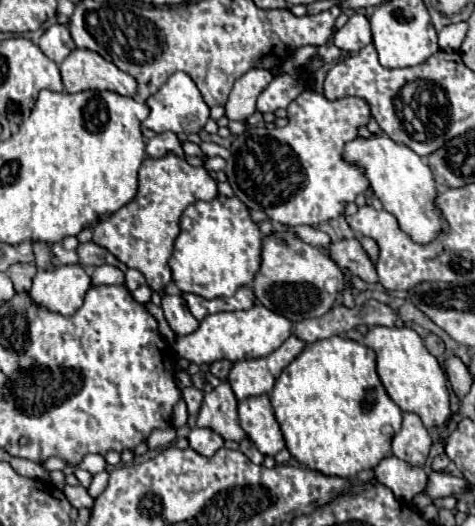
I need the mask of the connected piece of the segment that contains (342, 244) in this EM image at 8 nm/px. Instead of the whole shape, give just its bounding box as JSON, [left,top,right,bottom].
[329,237,377,283]

